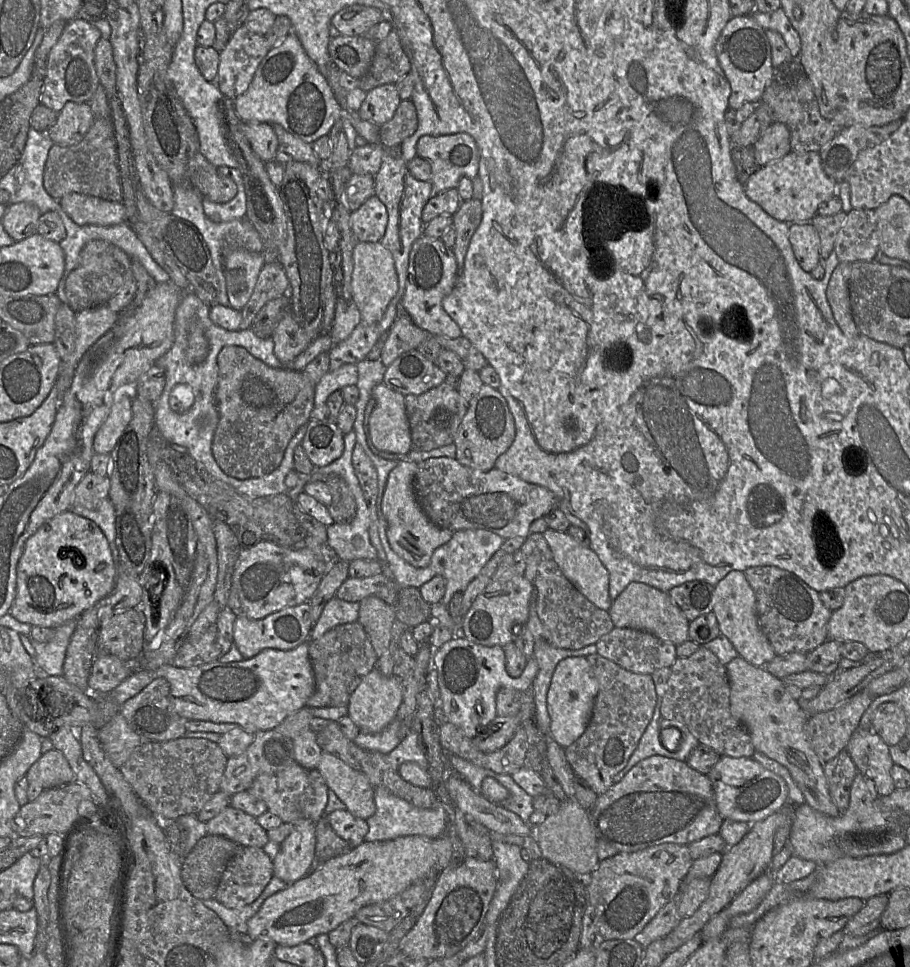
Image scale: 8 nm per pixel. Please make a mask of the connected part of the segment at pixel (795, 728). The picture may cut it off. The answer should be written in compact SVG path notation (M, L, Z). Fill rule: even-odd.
M738 656L726 665L730 683L730 711L748 730L756 751L783 765L802 792L805 803L825 815L841 813L828 791L826 776L818 755L807 737L809 717L802 705L786 691L783 681L764 667L757 667Z

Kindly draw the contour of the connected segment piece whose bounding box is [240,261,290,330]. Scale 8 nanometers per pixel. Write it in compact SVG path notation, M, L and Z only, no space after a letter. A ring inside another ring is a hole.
M267 261L260 271L253 293L241 309L241 330L249 329L259 310L270 300L288 295L290 283L278 261Z

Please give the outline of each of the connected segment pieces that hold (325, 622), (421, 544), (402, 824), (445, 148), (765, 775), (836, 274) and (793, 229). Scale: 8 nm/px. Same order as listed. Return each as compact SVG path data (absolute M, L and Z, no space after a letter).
M337 597L330 599L312 627L309 640L317 640L333 627L358 620L359 602L348 602Z
M402 461L391 470L385 486L382 511L387 522L387 539L392 550L406 562L417 568L429 565L433 552L446 544L455 532L440 528L426 516L414 492L417 463Z
M378 787L375 788L374 801L376 811L366 820L369 829L365 836L365 841L393 840L397 837L410 835L437 838L448 831L448 814L444 805L439 800L437 800L431 808L421 809L393 795L384 787Z
M456 133L443 136L422 136L416 145L417 156L427 160L431 165L434 195L457 188L461 178L471 181L478 176L479 151L474 139L467 133Z
M721 756L708 773L716 806L724 819L752 824L780 810L788 801L786 782L751 757Z
M840 262L833 270L826 288L826 298L834 320L847 337L857 337L859 330L852 317L849 298L851 263Z
M811 222L790 224L788 239L800 267L810 272L821 261L819 236Z

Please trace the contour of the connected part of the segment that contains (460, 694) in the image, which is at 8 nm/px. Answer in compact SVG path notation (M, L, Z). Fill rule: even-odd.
M455 635L433 654L433 667L438 672L440 689L439 705L447 722L456 725L464 735L474 741L479 731L489 725L497 716L496 694L502 687L522 693L531 688L538 673L538 663L534 657L528 659L525 669L518 678L512 678L506 671L505 652L502 646L483 646Z

